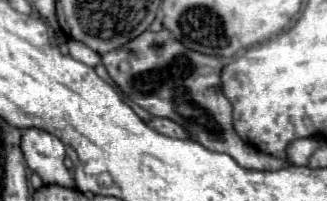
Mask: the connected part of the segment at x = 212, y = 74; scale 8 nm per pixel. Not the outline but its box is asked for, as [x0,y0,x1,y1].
[102,30,292,170]

